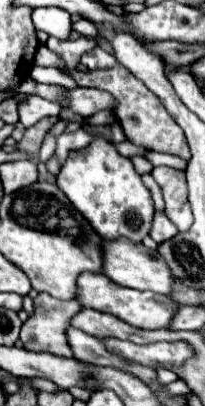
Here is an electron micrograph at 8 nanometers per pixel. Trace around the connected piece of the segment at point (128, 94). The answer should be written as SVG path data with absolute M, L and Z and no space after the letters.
M119 64L119 66L109 68L109 70L93 70L93 72L73 70L71 76L77 80L79 86L101 88L101 90L111 92L117 98L115 116L123 124L123 130L125 130L129 142L133 142L137 146L143 146L147 150L177 154L183 160L187 160L189 146L187 146L183 130L179 130L179 124L167 114L167 110L163 110L163 104L159 102L159 98L155 98L155 94L151 94L151 90L147 90L143 86L143 82L139 82L125 66Z

